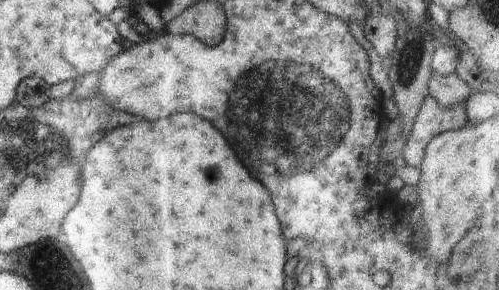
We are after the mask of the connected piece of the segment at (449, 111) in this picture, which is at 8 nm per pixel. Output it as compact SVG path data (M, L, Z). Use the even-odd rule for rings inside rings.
M427 95L417 116L411 132L408 133L407 142L401 152L407 166L417 168L425 158L427 144L438 134L447 130L461 128L467 124L465 104L455 106L441 106L437 100Z

